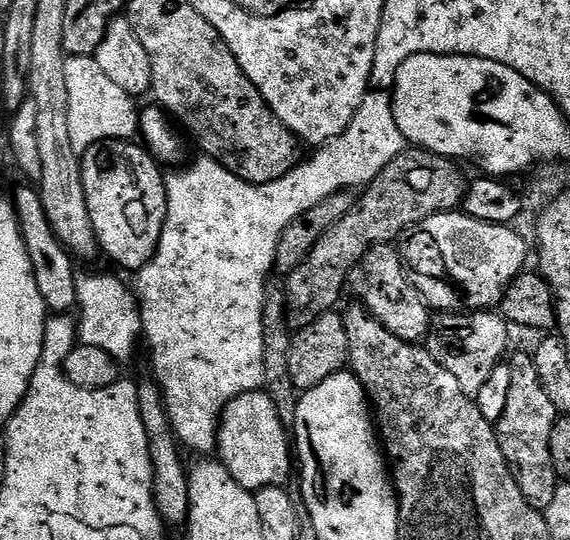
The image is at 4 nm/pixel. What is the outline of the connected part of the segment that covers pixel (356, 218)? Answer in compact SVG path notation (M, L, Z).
M407 147L403 153L397 155L392 162L388 163L388 166L380 172L375 179L373 179L366 188L358 194L353 211L349 211L349 215L345 215L337 223L333 223L333 227L329 227L329 231L325 231L325 235L321 235L321 239L317 239L317 243L313 247L313 251L309 251L309 255L305 255L305 263L301 263L301 267L297 267L297 271L286 274L285 281L285 296L287 298L287 328L292 331L298 331L309 327L309 323L313 323L317 319L321 319L321 315L332 312L336 308L335 304L339 301L339 296L342 295L343 289L345 293L345 286L348 284L353 267L357 267L357 263L365 254L375 245L386 245L394 242L396 239L402 238L403 232L409 227L413 227L417 223L421 223L425 219L429 219L433 215L438 213L453 213L456 212L462 206L463 197L467 194L467 187L469 184L468 178L463 178L463 173L458 169L456 162L450 157L442 157L436 153L431 153L427 149L421 149L418 147Z

